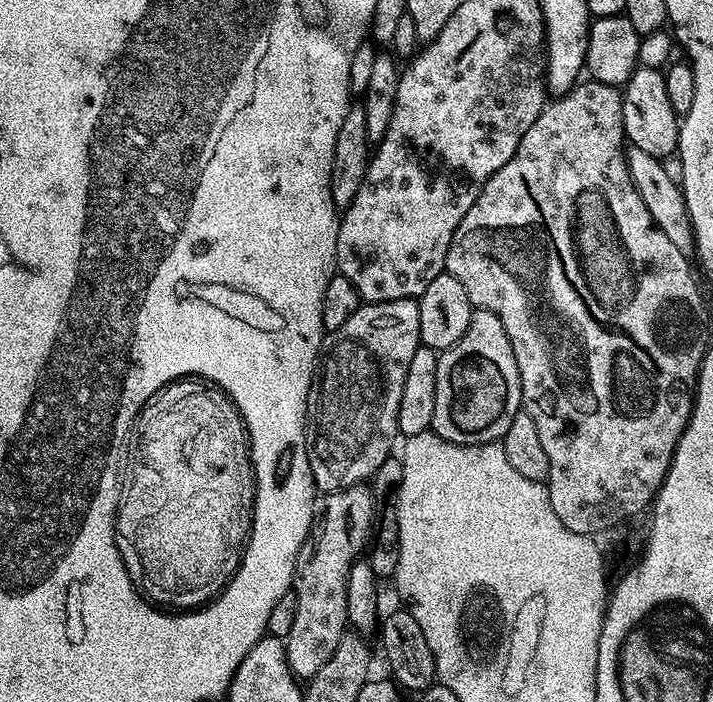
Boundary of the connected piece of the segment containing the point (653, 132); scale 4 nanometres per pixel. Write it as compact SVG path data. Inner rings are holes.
M636 67L622 88L622 120L624 135L631 147L661 158L669 157L679 149L680 120L674 106L670 106L670 98L666 98L666 82L661 69Z

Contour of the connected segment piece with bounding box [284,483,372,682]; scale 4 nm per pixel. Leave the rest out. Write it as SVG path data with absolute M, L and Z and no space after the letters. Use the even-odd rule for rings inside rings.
M367 483L355 484L337 492L321 495L312 529L304 540L296 559L294 591L298 611L294 613L294 630L284 640L286 658L293 676L301 681L311 680L330 654L338 650L338 642L349 627L346 614L346 586L350 566L361 559L372 529L372 489Z

